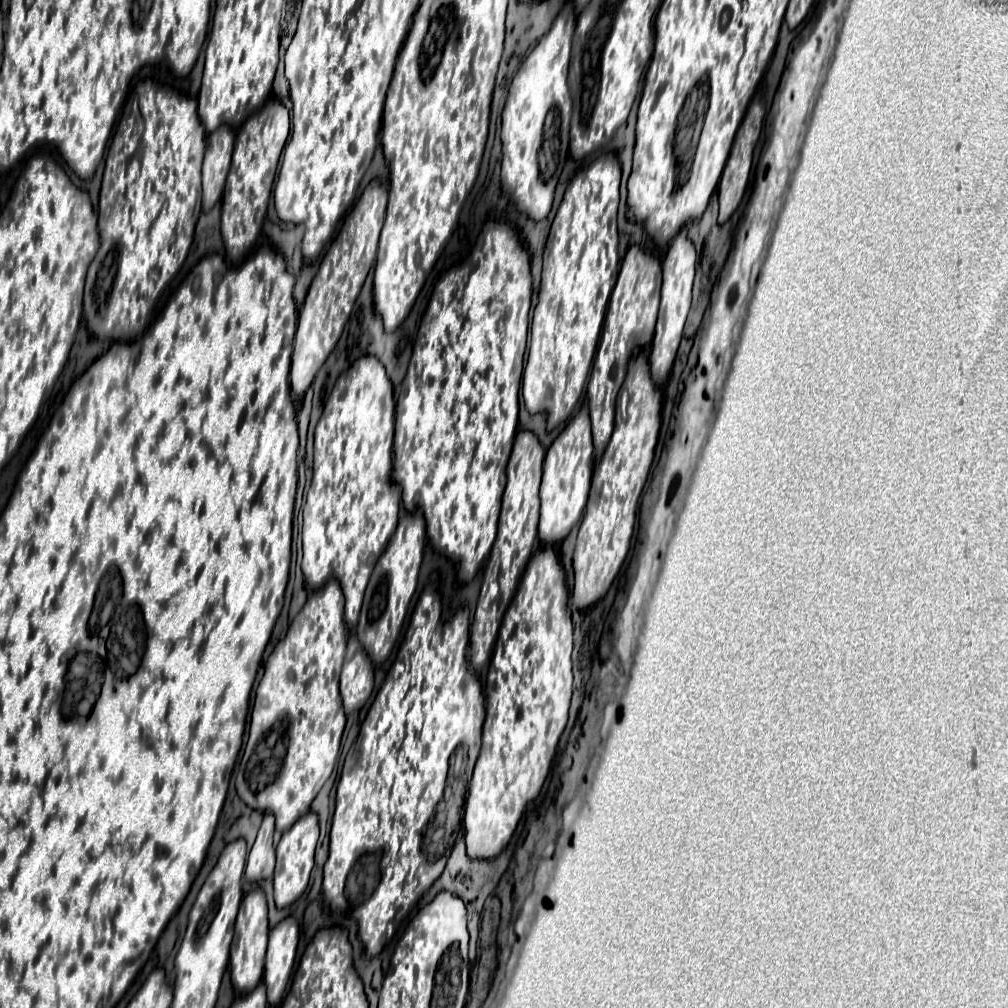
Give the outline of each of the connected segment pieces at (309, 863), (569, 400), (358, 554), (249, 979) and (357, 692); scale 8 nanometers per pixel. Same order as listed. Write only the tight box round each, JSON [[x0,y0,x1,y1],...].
[[275,812,319,908],[521,156,625,430],[301,356,401,628],[231,890,267,994],[341,650,373,712]]

